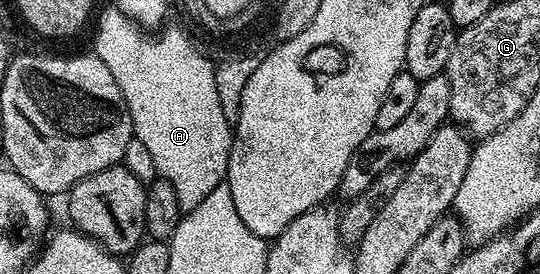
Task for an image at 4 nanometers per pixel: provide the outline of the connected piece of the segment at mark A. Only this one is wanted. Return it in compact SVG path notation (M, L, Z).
M130 19L128 21L96 21L92 51L93 54L98 56L100 61L104 61L104 65L108 65L108 73L112 73L116 85L120 85L120 93L124 93L124 101L128 105L128 113L132 117L134 138L144 141L148 153L152 153L152 157L156 160L156 169L159 176L168 180L172 185L172 189L176 189L176 201L180 201L183 212L187 212L196 209L196 205L200 205L200 201L204 201L204 197L208 197L208 193L212 193L212 189L216 189L216 185L220 185L225 180L228 161L230 160L230 146L234 144L234 136L232 134L232 126L227 118L224 117L219 94L216 91L215 64L211 61L209 63L194 48L193 41L180 28L169 27L167 26L165 29L159 30L157 33L147 33Z

